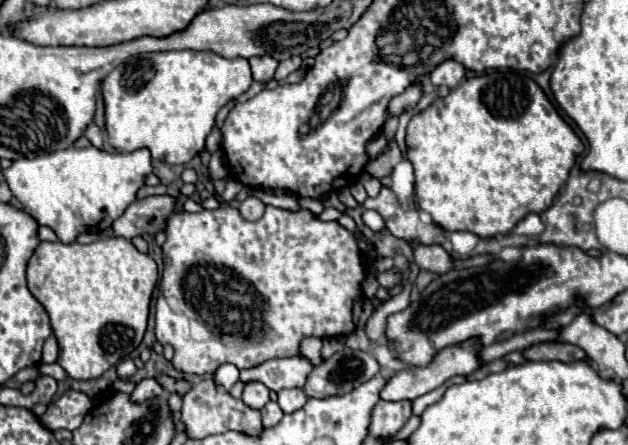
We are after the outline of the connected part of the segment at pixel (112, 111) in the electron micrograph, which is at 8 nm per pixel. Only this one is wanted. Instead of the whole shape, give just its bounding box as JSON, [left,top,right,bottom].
[103,51,253,165]

